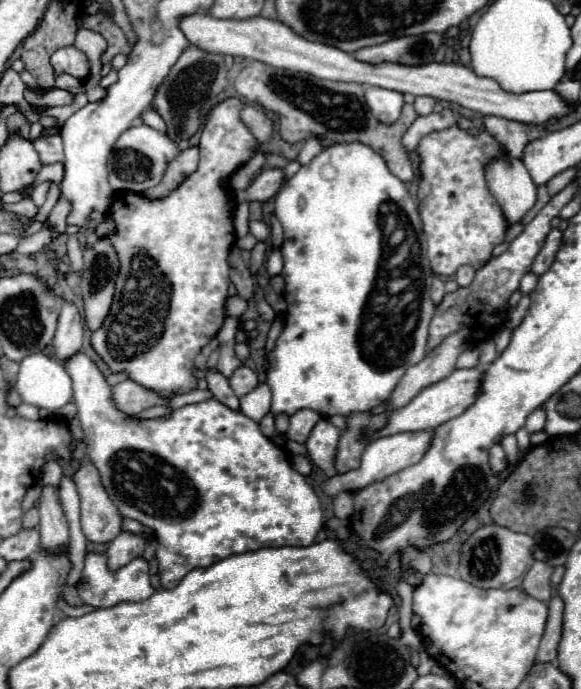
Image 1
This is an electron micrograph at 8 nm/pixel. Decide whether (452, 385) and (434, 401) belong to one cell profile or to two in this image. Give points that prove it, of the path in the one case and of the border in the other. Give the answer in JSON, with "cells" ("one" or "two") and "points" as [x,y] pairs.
{"cells":"one","points":[[442,398]]}

